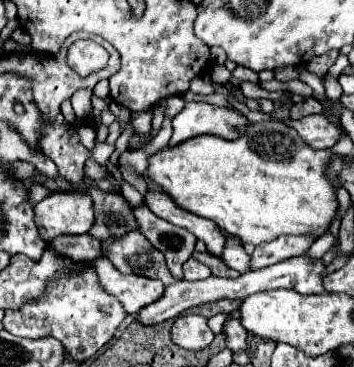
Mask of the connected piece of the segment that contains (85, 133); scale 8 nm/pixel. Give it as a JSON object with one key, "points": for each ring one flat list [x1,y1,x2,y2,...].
{"points":[[81,123,77,127,77,132,79,133,79,140,81,143,91,152,94,147,94,142,96,139,96,130,90,126,84,125,86,123]]}

